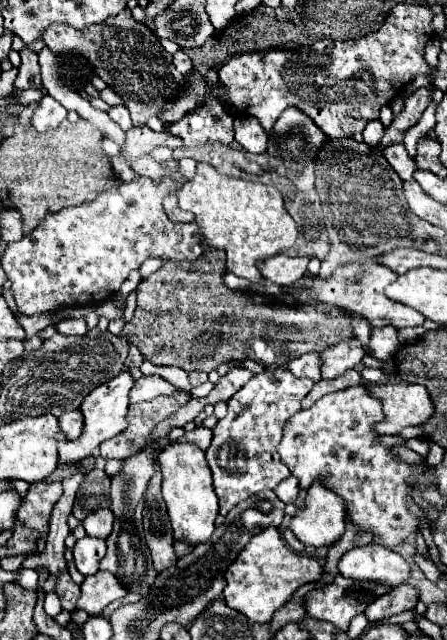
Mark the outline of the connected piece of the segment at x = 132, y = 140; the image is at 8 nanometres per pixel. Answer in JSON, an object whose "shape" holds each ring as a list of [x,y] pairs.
{"shape":[[[143,126],[143,128],[131,128],[127,132],[125,144],[123,144],[125,158],[129,158],[129,162],[135,160],[135,158],[141,158],[143,154],[149,154],[155,146],[167,144],[169,142],[169,136],[171,136],[169,132],[157,134],[151,128],[147,128],[147,126]]]}

